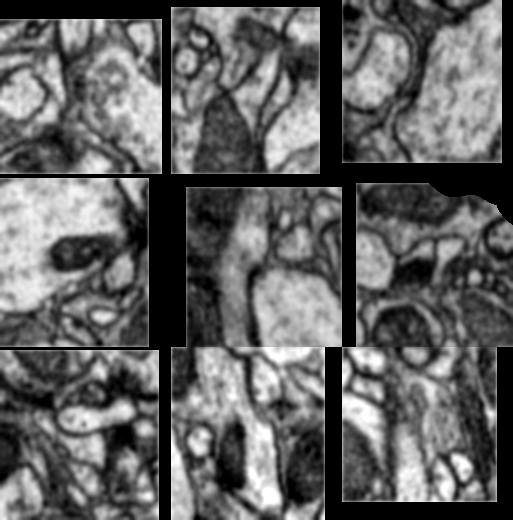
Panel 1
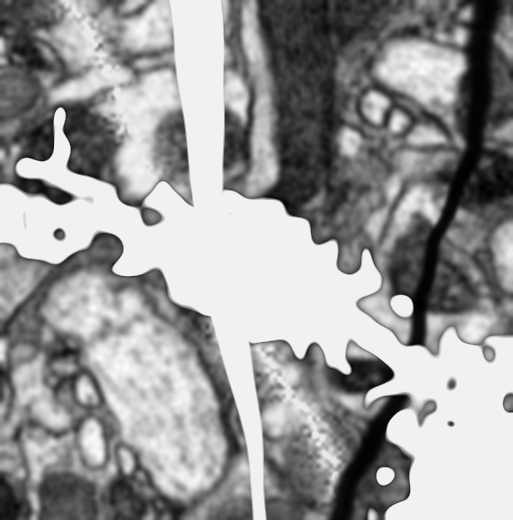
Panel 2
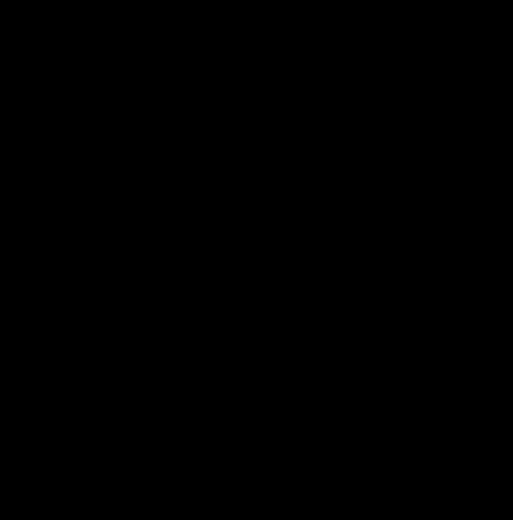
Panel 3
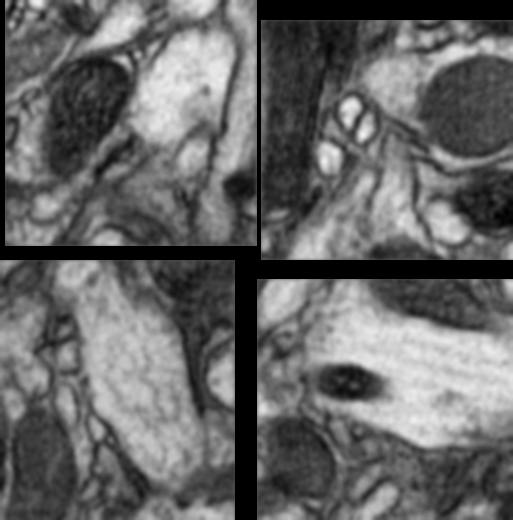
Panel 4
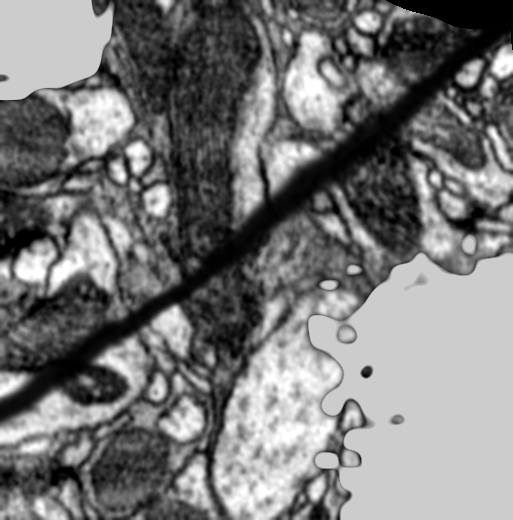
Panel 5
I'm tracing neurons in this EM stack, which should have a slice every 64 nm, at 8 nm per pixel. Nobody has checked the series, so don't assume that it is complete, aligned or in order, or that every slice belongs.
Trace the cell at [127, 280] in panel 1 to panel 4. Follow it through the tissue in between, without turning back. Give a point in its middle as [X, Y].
[339, 428]

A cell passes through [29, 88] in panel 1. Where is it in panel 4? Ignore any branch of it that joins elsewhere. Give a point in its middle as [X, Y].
[446, 226]

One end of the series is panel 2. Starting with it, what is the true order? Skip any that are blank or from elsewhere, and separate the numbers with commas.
2, 5, 4, 1

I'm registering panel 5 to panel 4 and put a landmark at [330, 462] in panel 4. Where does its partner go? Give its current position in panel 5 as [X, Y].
[95, 472]

